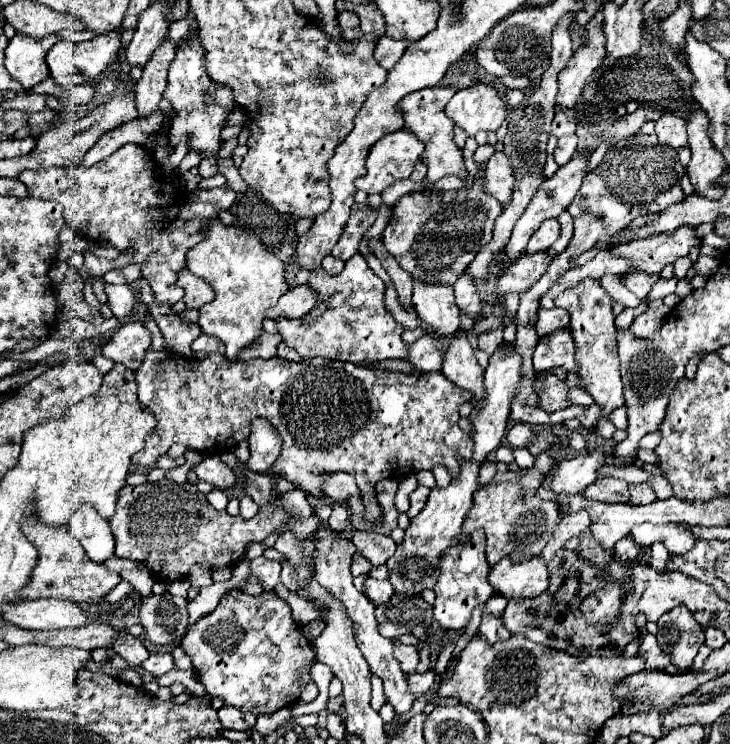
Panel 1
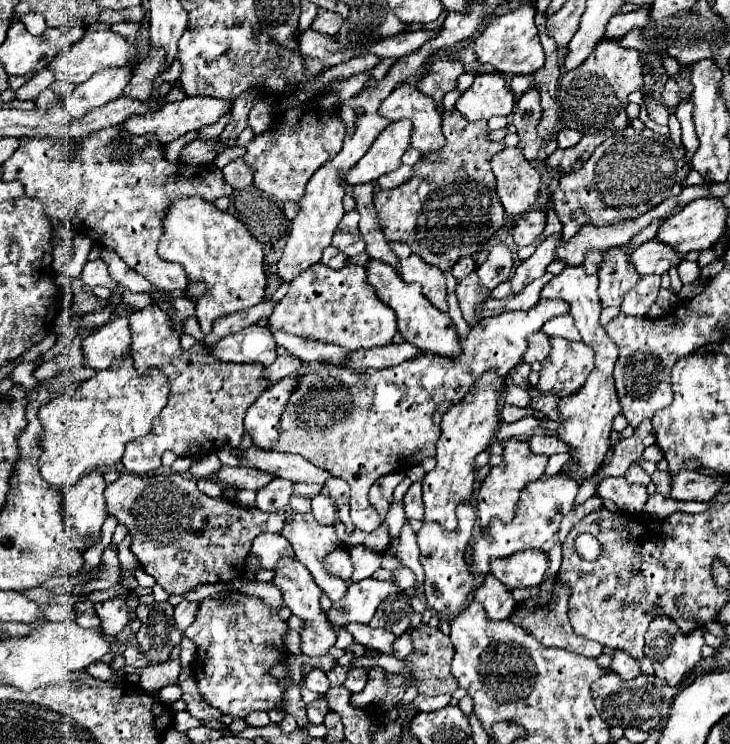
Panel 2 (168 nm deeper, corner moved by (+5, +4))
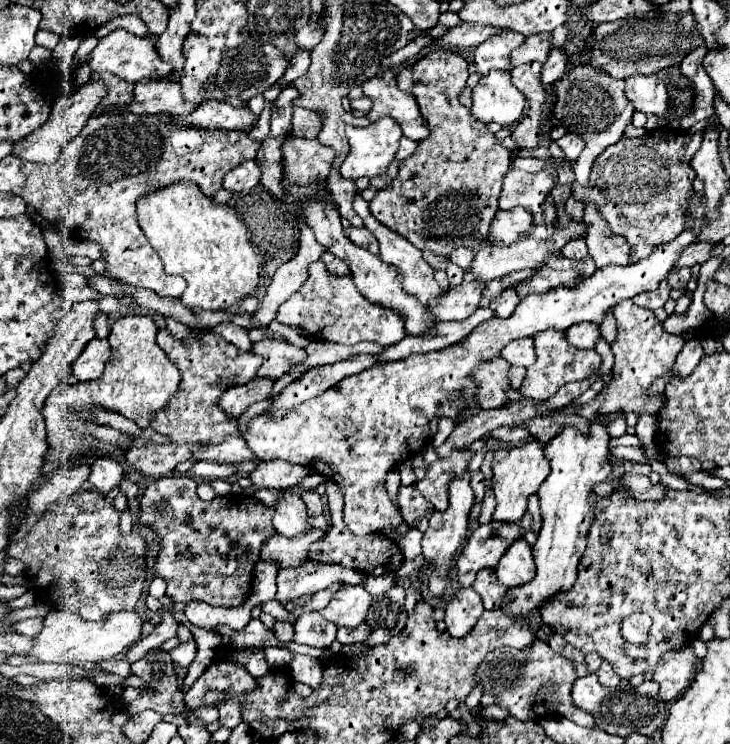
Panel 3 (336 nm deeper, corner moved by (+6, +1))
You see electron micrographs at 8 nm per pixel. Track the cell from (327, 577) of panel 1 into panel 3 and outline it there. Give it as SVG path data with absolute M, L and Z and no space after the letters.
M293 489L279 491L279 497L273 507L275 507L273 525L279 535L297 537L311 529L311 525L307 523L307 509L297 491Z

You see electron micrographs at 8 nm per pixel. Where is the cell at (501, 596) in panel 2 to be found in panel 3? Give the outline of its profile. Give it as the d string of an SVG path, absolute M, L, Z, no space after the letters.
M479 571L473 589L481 595L485 609L499 609L503 595L507 593L507 587L497 581L495 571Z

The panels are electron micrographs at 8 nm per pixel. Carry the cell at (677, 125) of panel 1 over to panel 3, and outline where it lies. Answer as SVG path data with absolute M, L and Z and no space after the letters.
M631 75L625 79L625 95L637 111L663 115L669 95L665 83L657 75Z

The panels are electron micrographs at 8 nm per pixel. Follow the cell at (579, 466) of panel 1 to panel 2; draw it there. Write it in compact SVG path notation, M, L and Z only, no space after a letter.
M564 470L554 474L554 476L542 476L542 478L534 480L532 484L528 484L524 488L524 492L520 494L520 504L518 504L516 518L510 524L504 524L500 520L490 522L488 530L490 530L494 542L486 542L484 536L478 536L474 540L474 546L472 546L474 570L478 574L486 574L488 572L488 562L492 558L510 556L514 552L528 550L528 548L542 548L542 544L558 532L560 520L566 516L566 512L570 512L574 508L574 498L578 494L578 488L580 488L580 484L574 478L570 478Z

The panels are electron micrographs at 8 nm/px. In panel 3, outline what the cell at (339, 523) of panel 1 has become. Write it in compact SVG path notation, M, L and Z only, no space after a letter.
M311 489L311 491L303 491L303 493L301 493L301 499L303 499L303 503L305 503L309 515L323 515L321 497L317 495L315 489Z

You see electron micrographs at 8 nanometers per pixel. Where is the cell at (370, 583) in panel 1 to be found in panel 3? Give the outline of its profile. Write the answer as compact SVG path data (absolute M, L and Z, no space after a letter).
M343 585L333 593L333 599L325 609L321 609L323 619L345 627L357 627L365 621L371 605L371 595L359 585Z

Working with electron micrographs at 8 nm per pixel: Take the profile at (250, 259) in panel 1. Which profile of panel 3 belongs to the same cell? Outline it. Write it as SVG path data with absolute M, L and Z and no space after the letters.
M179 181L163 187L155 193L147 193L137 203L137 217L149 245L159 253L167 275L181 275L187 281L187 289L181 295L185 307L199 309L229 309L245 299L259 283L259 257L247 241L247 227L237 217L235 209L221 205L215 199L203 195L193 181Z

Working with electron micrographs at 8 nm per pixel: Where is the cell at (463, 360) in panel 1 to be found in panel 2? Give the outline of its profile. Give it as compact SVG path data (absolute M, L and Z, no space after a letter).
M372 260L368 266L368 282L374 286L378 298L386 302L398 316L398 330L402 332L406 342L416 344L422 352L444 356L444 358L456 358L460 354L460 338L456 332L456 326L452 318L440 310L436 310L422 294L420 284L406 284L394 268L388 264L380 264L380 260Z

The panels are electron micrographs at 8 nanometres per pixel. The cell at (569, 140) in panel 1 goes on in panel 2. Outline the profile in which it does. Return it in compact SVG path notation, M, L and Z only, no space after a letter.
M562 128L560 132L558 132L558 136L556 136L556 142L558 142L558 148L570 148L570 146L574 146L574 144L578 144L578 140L580 140L580 132L576 132L576 130L570 130L570 128Z

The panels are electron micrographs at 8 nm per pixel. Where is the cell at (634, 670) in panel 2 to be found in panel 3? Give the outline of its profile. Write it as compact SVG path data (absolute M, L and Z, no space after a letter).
M603 661L601 663L601 667L599 667L599 671L595 673L597 675L597 679L599 679L599 683L601 685L605 685L605 687L617 687L619 685L619 675L615 675L615 671L611 669L611 665L607 663L607 661Z

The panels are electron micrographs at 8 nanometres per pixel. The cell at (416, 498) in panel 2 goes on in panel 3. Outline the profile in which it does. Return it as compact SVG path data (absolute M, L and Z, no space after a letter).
M413 485L399 487L397 501L399 501L399 513L403 521L413 529L425 531L429 515L435 511L435 507Z

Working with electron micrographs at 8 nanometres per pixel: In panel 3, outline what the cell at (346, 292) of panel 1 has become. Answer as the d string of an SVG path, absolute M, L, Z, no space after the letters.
M321 259L311 263L309 277L303 283L303 287L279 307L277 321L289 327L299 327L313 339L341 343L341 345L373 341L383 347L389 347L399 343L407 335L403 331L403 315L395 315L395 311L387 311L387 307L379 307L379 303L367 301L357 291L351 275L345 277L331 275Z

